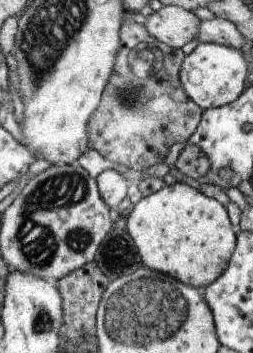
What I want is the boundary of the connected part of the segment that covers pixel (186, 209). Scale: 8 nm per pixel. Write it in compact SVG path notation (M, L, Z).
M184 183L167 185L147 197L143 197L136 205L130 207L126 216L128 233L136 243L144 265L190 286L204 289L205 286L213 284L228 267L235 252L236 235L232 231L226 209L215 198L208 199L208 196L195 187Z

